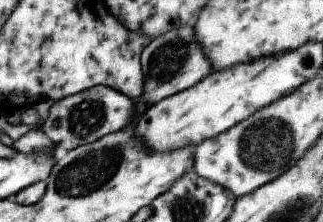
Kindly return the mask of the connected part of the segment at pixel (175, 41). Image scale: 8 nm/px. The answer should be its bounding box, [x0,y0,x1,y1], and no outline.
[131,25,212,122]

